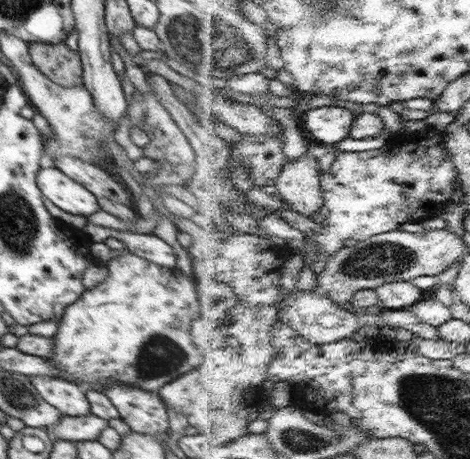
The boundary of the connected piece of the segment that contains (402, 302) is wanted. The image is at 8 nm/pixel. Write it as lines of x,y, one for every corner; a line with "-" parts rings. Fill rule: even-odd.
412,281
386,282
377,290
382,303
390,310
410,309
424,299
424,290

